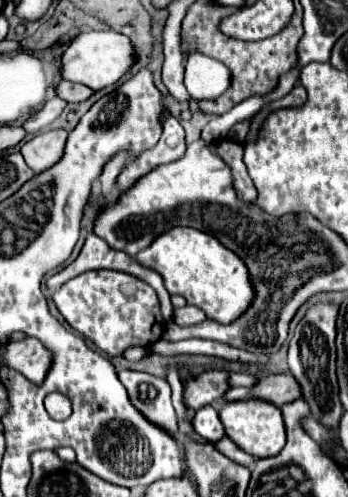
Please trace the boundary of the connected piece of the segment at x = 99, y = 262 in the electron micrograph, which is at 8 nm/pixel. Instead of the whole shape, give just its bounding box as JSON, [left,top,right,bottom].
[46,235,172,321]

